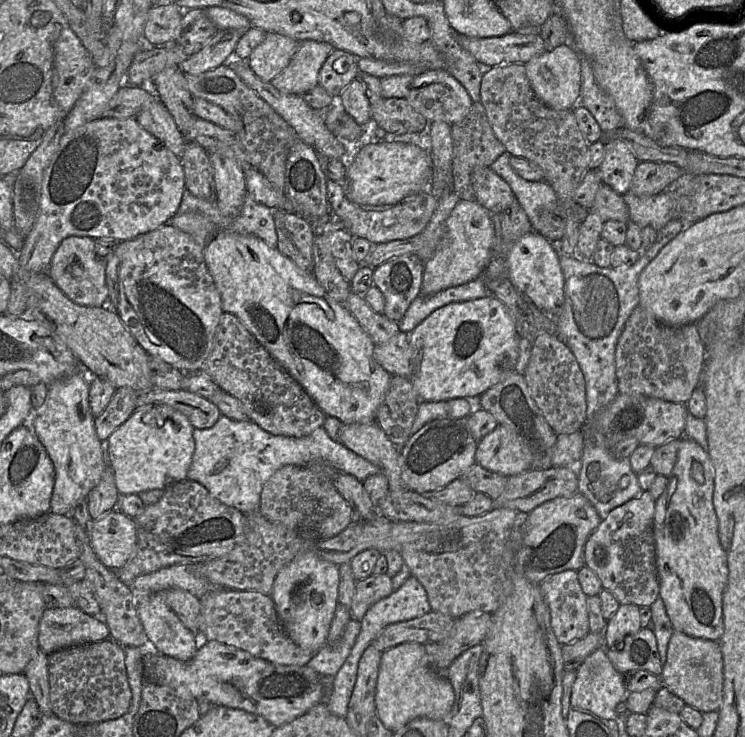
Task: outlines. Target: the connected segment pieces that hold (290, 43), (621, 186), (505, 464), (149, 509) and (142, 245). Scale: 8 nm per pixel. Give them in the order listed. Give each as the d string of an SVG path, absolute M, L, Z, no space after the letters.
M266 33L265 39L250 54L247 63L265 83L285 69L298 50L299 42L277 33Z
M605 141L604 158L597 169L602 183L616 193L629 192L638 160L630 148L622 141Z
M503 424L477 445L475 461L482 468L509 477L531 469L531 454L515 431Z
M188 479L176 482L166 489L155 504L145 506L142 514L135 517L137 547L130 561L115 573L119 580L129 585L140 575L177 564L198 564L220 558L234 549L246 536L249 525L246 516L214 498L205 487Z
M166 223L156 230L140 235L131 240L117 243L113 253L115 253L119 259L119 301L115 311L134 340L149 356L157 357L183 373L200 372L204 362L211 353L220 317L224 312L222 308L221 295L207 268L200 246L189 234L175 228L169 223Z

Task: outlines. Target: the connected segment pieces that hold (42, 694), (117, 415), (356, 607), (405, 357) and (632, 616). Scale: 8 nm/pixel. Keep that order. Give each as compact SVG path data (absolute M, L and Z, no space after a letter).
M38 649L23 674L27 677L31 697L33 697L43 715L53 714L49 700L48 655Z
M129 387L116 389L106 409L94 421L95 431L100 441L106 442L110 435L133 414L137 409L138 394Z
M387 574L370 575L357 581L355 593L349 607L351 620L361 621L368 609L393 592L392 578Z
M399 331L386 343L375 345L373 354L377 363L391 376L410 377L411 349L407 333Z
M620 604L615 614L607 620L603 631L604 644L607 648L621 650L624 638L641 629L639 608L635 604Z

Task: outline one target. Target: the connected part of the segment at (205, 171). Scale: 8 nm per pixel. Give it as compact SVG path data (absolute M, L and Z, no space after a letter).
M186 141L180 159L185 176L185 189L198 198L215 200L209 153L198 143Z

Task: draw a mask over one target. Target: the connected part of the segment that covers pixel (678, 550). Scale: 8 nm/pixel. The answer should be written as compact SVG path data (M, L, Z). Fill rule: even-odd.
M688 437L681 439L677 461L665 490L655 501L654 539L659 596L675 631L719 641L724 632L723 593L728 581L728 564L719 540L718 518L713 506L714 470L707 450Z

